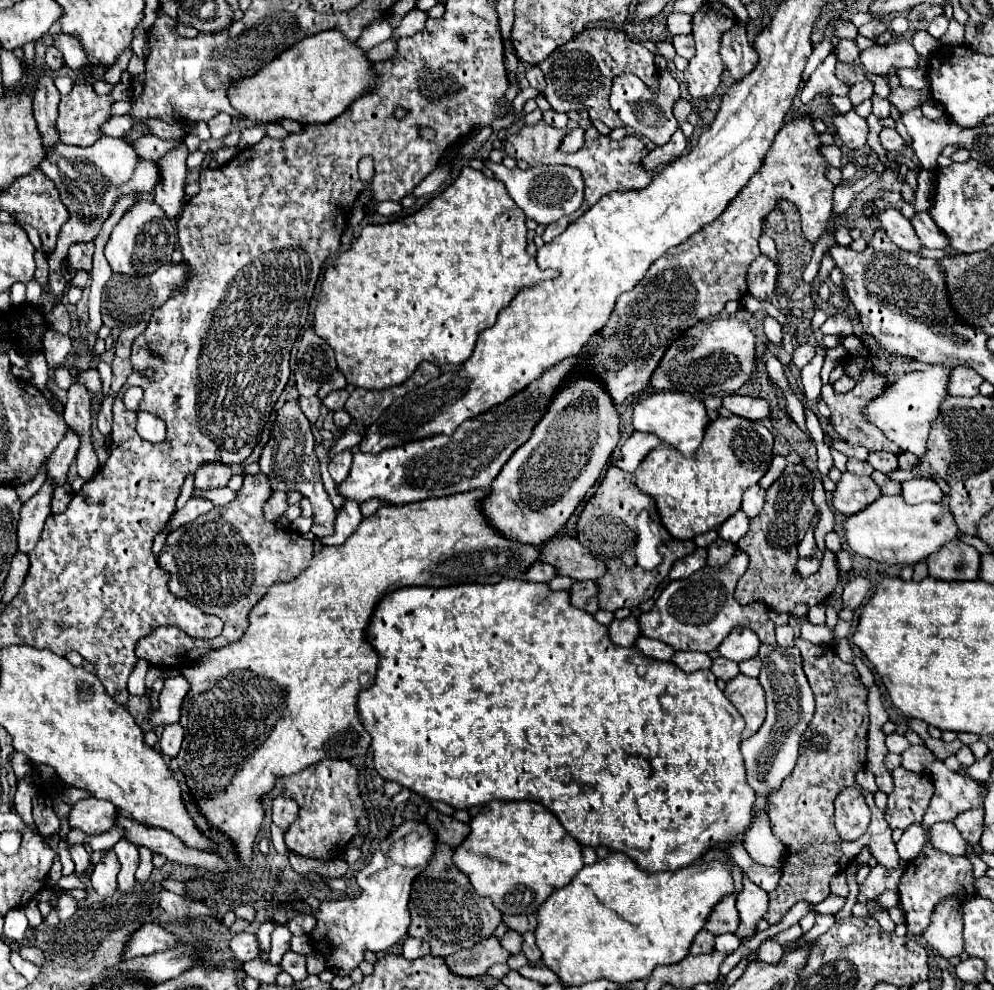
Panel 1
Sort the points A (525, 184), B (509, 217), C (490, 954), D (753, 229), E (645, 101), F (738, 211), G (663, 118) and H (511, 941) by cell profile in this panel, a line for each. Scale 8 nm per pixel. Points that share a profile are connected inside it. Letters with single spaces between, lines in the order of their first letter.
A
B
C
D F
E G
H

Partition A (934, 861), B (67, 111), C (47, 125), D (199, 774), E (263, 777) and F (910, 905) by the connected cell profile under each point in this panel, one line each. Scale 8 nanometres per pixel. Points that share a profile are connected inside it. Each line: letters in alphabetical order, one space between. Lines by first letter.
A F
B
C
D E

